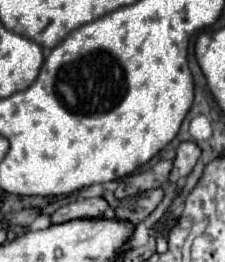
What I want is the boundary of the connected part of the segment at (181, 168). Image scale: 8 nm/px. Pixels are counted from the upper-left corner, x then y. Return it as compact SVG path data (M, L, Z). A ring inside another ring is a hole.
M193 141L181 143L179 149L177 149L177 157L173 161L173 169L171 169L169 181L173 181L173 183L183 181L193 171L193 167L195 167L199 157L201 157L201 149L199 149L197 143L193 143Z

